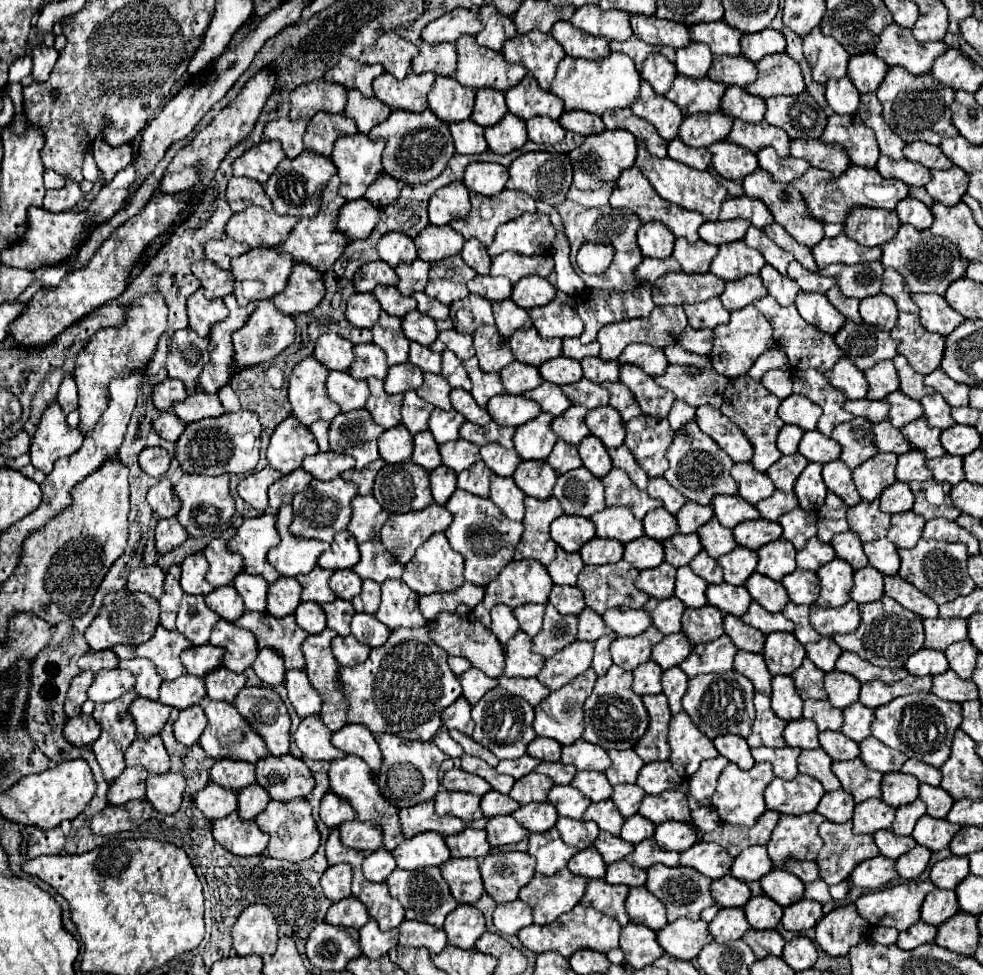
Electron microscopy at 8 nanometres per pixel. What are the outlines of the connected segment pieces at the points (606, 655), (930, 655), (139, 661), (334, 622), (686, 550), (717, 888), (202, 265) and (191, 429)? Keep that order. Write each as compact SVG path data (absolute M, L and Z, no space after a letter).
M608 634L608 636L602 636L594 642L594 658L592 658L592 670L598 674L598 676L604 676L608 672L608 668L612 666L612 658L610 658L610 642L616 638L616 634Z
M922 648L920 652L912 654L906 660L904 668L912 676L938 676L938 674L944 674L948 670L948 660L946 660L944 652Z
M134 658L134 660L120 660L120 668L132 672L136 676L134 690L138 696L158 700L158 690L162 684L162 678L158 676L158 670L150 660L146 658Z
M336 598L334 602L322 604L326 616L328 616L328 628L336 630L340 636L348 636L350 634L350 620L354 616L354 608L348 600Z
M680 532L664 540L662 546L666 552L666 562L672 564L674 568L688 566L694 560L694 556L698 556L698 552L702 550L702 544L696 534L680 534Z
M724 876L716 882L712 882L712 898L716 900L716 904L720 906L738 906L742 908L748 900L750 900L750 888L732 878L732 876Z
M198 260L198 264L192 264L192 272L206 290L206 298L224 298L234 292L234 276L230 270L218 268L212 260Z
M238 410L218 418L204 418L186 426L176 442L176 460L186 474L246 474L252 472L260 458L260 422L252 410Z

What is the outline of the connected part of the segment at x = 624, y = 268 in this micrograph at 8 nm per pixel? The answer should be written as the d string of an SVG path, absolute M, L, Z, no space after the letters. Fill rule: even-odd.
M564 200L562 204L556 206L558 214L562 216L562 224L564 224L564 230L566 230L566 236L570 240L570 262L574 266L574 270L582 276L582 280L586 282L586 288L602 288L602 290L618 290L618 292L624 292L624 290L632 290L636 288L636 280L634 280L634 268L644 260L638 244L636 244L636 232L640 228L640 220L634 212L622 208L622 210L616 210L616 208L610 208L610 206L600 206L600 208L584 208L580 204L574 204L572 200ZM582 242L608 242L608 244L614 244L614 260L612 264L608 266L608 270L604 274L586 274L578 268L576 264L576 252L580 248Z

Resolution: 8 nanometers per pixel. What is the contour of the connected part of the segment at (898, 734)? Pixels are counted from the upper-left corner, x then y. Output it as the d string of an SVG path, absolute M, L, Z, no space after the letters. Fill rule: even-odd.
M914 692L908 696L900 696L874 710L876 716L872 722L872 736L884 742L888 748L904 752L908 758L916 758L930 766L940 768L950 756L954 732L960 728L962 722L960 710L962 710L960 704L940 700L930 692Z

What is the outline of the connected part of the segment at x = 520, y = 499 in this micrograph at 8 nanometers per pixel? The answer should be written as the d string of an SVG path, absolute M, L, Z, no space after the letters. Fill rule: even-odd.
M490 476L490 500L510 520L524 518L524 492L514 484L512 478Z

